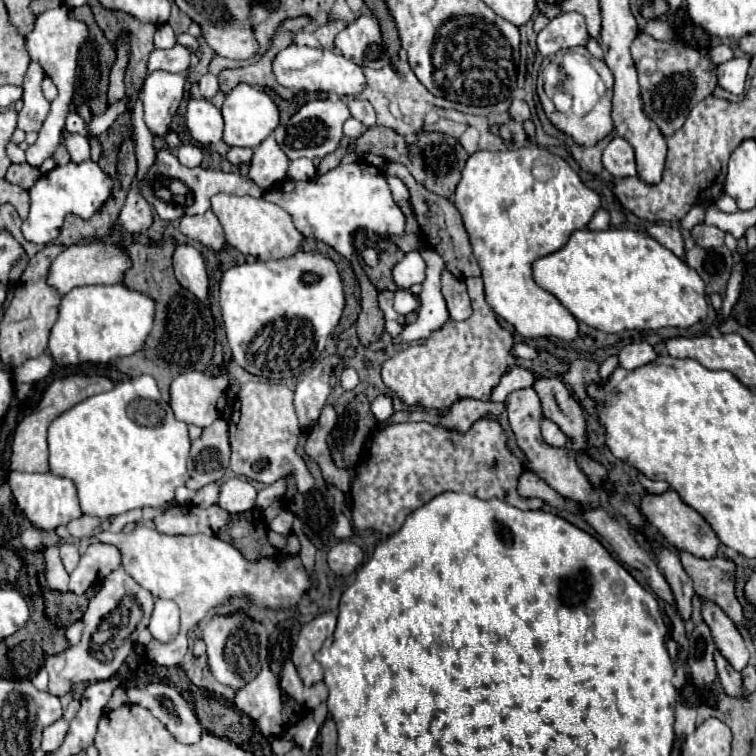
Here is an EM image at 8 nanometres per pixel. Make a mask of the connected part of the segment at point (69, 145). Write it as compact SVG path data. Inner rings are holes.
M78 133L70 135L70 139L66 141L66 149L68 149L70 159L74 163L82 163L90 157L90 145L88 145L88 139L84 135L78 135Z

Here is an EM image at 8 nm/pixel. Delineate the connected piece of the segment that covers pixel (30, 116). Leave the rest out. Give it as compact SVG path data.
M30 63L28 73L24 77L24 107L18 113L18 127L22 131L38 131L50 111L50 103L44 99L40 83L44 79L44 71L38 63Z

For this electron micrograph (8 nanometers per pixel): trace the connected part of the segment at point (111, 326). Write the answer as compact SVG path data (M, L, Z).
M122 283L76 287L60 301L58 321L50 331L48 353L56 365L112 363L142 349L154 323L154 301L138 291L128 291Z

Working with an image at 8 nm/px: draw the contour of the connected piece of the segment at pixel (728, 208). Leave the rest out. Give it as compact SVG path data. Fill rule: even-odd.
M722 193L718 199L714 199L714 203L712 203L716 209L720 209L720 211L724 211L724 213L736 213L738 211L738 207L736 207L736 201L732 199L732 197L728 197L726 193Z

